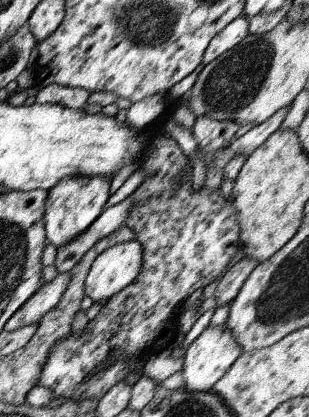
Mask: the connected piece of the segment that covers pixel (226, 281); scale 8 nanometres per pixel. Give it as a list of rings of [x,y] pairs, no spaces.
[[[244,257],[225,272],[214,294],[217,300],[217,307],[228,304],[228,302],[232,302],[236,298],[242,285],[252,274],[258,263],[256,259]]]

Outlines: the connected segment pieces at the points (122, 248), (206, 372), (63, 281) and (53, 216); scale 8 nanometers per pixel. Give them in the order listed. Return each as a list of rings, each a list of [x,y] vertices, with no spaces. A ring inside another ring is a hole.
[[[136,239],[103,250],[88,271],[85,294],[94,303],[106,303],[140,274],[142,261],[143,248]]]
[[[223,325],[209,326],[186,349],[184,356],[183,377],[185,390],[192,392],[208,392],[226,374],[226,371],[236,362],[243,353],[236,337]]]
[[[57,273],[52,280],[42,282],[40,288],[5,322],[4,330],[12,332],[33,322],[40,322],[58,304],[69,282],[68,273]]]
[[[76,175],[60,179],[49,191],[43,214],[45,237],[48,243],[57,248],[79,236],[100,216],[104,204],[110,198],[108,177],[85,177]]]

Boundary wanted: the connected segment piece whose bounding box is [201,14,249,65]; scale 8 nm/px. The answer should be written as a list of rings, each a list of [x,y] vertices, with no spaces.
[[[244,15],[237,16],[212,38],[202,57],[202,64],[208,64],[227,50],[240,44],[249,35],[249,19]]]

